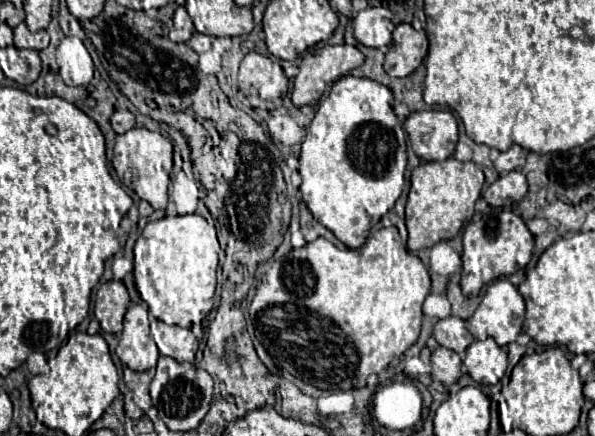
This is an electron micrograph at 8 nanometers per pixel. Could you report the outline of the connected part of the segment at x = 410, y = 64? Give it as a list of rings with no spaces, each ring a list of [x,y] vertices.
[[[398,24],[392,32],[392,42],[386,52],[384,70],[390,76],[408,76],[422,64],[426,52],[426,34],[416,32],[410,24]]]

